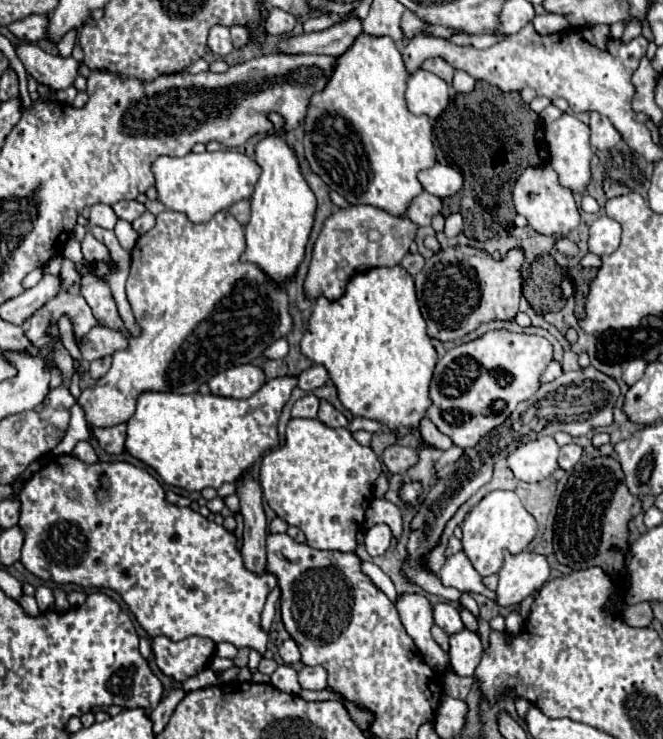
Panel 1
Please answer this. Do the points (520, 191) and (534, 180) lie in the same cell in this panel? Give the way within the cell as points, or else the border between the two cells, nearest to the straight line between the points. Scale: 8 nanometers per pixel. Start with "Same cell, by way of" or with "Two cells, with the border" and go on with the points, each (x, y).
Same cell, by way of (525, 183)

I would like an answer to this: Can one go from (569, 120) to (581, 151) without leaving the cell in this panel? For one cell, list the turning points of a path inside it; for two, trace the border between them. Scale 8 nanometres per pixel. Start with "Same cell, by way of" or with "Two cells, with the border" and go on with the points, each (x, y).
Same cell, by way of (579, 143)

